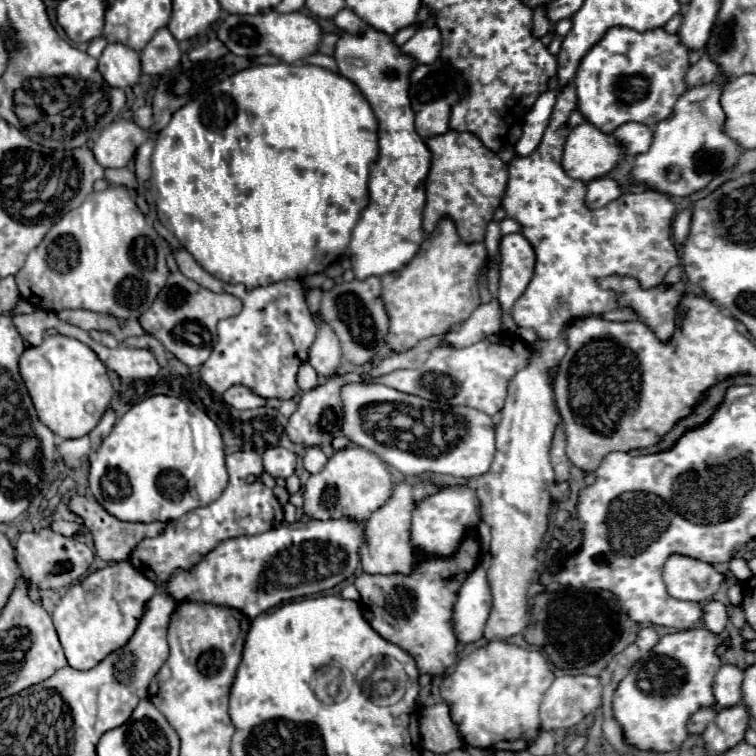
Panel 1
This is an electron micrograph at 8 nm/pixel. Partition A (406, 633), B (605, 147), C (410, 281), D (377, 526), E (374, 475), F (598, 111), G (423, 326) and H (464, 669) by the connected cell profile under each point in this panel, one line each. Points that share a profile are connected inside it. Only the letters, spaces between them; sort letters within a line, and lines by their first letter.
A
B
C G
D
E
F
H

